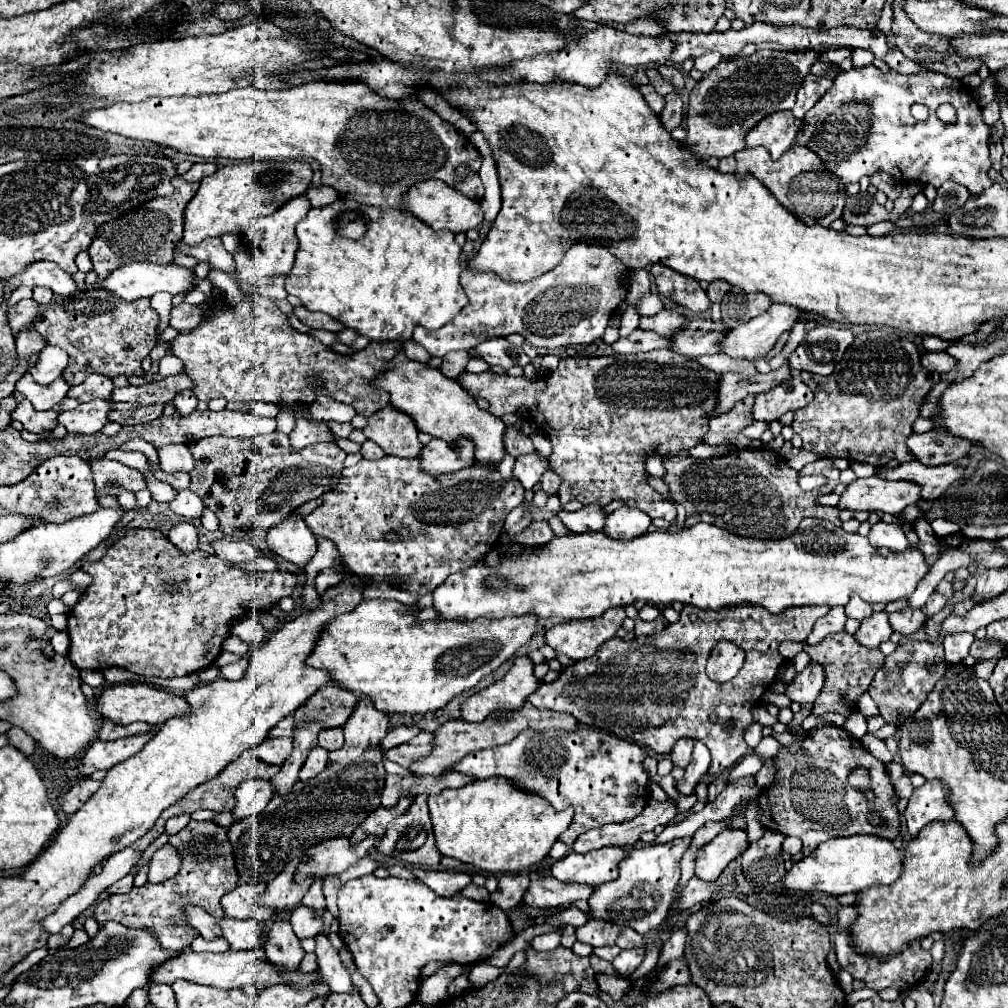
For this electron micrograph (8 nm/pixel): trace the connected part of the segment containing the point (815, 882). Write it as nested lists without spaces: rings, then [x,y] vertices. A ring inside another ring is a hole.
[[[876,835],[836,837],[820,843],[816,851],[796,861],[784,875],[784,885],[806,895],[844,895],[856,893],[872,885],[890,885],[902,871],[902,851],[892,847],[892,841]],[[826,885],[826,891],[824,891]]]

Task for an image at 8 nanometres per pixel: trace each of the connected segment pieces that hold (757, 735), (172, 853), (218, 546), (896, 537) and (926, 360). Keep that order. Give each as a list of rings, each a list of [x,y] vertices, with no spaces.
[[[752,723],[752,725],[748,725],[748,727],[744,729],[744,741],[746,741],[746,745],[748,745],[750,749],[754,749],[754,747],[760,743],[760,739],[762,739],[762,725]]]
[[[170,843],[164,845],[162,849],[158,849],[152,859],[150,859],[150,873],[148,873],[148,881],[150,883],[160,883],[166,881],[170,877],[174,877],[180,871],[182,859],[176,851],[176,847],[172,847]]]
[[[214,539],[212,543],[214,553],[224,561],[238,561],[238,563],[250,563],[256,559],[256,547],[252,547],[246,541],[234,541],[234,539]]]
[[[884,521],[876,523],[876,527],[870,529],[868,535],[872,547],[888,547],[894,551],[904,551],[904,547],[908,547],[908,539],[902,531],[900,525],[888,525]]]
[[[924,351],[922,357],[920,357],[920,363],[926,371],[932,371],[932,373],[946,373],[950,371],[956,363],[956,359],[952,359],[946,351]]]

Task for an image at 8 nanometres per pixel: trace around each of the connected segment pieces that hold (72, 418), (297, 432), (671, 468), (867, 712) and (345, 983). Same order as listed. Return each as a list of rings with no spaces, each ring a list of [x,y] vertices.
[[[104,399],[80,403],[76,409],[60,413],[58,423],[64,425],[68,433],[92,435],[92,433],[98,433],[108,423],[108,407],[110,407],[110,401],[104,401]]]
[[[294,415],[294,419],[296,419],[296,427],[290,433],[292,451],[300,451],[308,445],[322,443],[322,441],[334,443],[334,435],[330,433],[330,429],[324,421],[308,421],[308,419],[302,419],[302,415]]]
[[[768,449],[756,451],[730,451],[722,457],[712,459],[690,459],[680,455],[666,463],[664,481],[670,485],[670,493],[676,503],[686,509],[686,523],[710,523],[732,531],[740,537],[754,539],[786,539],[794,535],[800,521],[806,517],[826,519],[832,525],[840,527],[842,521],[838,517],[840,511],[836,507],[816,505],[816,497],[830,493],[838,485],[840,471],[834,467],[830,459],[818,459],[804,467],[804,475],[822,475],[828,483],[816,491],[802,491],[796,481],[796,471],[788,467],[778,453]]]
[[[864,693],[864,695],[860,697],[860,707],[858,707],[858,711],[860,711],[866,719],[878,715],[878,707],[876,707],[876,703],[872,701],[872,697],[870,697],[868,693]]]
[[[320,933],[316,935],[316,957],[318,957],[318,969],[320,975],[328,981],[330,989],[334,993],[352,993],[354,985],[350,979],[348,969],[340,963],[338,951],[332,947],[330,939]]]

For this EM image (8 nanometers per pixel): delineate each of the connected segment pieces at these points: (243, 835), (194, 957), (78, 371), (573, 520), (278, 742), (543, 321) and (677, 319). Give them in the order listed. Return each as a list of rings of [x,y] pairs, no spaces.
[[[360,699],[360,705],[356,711],[350,715],[348,723],[344,725],[344,747],[330,753],[330,763],[324,773],[320,773],[312,781],[298,781],[284,799],[272,797],[266,809],[260,815],[252,815],[248,819],[242,819],[234,823],[228,829],[228,839],[234,847],[234,861],[236,861],[236,871],[240,877],[240,883],[262,883],[274,879],[286,863],[292,859],[294,853],[304,853],[312,845],[328,839],[328,837],[350,837],[352,831],[372,813],[380,807],[380,793],[384,789],[384,779],[386,779],[386,769],[382,765],[384,751],[380,741],[384,739],[388,731],[388,715],[382,711],[372,711],[364,699]]]
[[[184,949],[176,957],[170,957],[152,969],[150,985],[158,985],[158,983],[172,985],[178,979],[186,979],[186,981],[192,981],[198,985],[210,985],[210,987],[218,987],[218,989],[240,989],[246,985],[254,985],[256,991],[264,991],[266,987],[276,985],[276,983],[294,983],[294,985],[312,983],[314,977],[316,977],[316,973],[302,975],[300,971],[282,975],[276,965],[260,959],[258,951],[232,951],[230,949],[226,953],[196,953],[192,949]]]
[[[88,289],[80,291],[76,295],[70,295],[64,299],[62,295],[54,295],[50,303],[40,305],[40,313],[36,321],[32,323],[32,331],[40,333],[48,345],[58,345],[68,353],[68,365],[62,373],[62,377],[70,385],[80,385],[90,373],[100,373],[110,379],[118,375],[144,375],[142,361],[148,357],[148,353],[156,347],[156,331],[158,331],[158,313],[150,307],[150,299],[136,299],[136,301],[124,301],[110,291],[104,289]]]
[[[586,505],[580,511],[558,511],[560,521],[572,531],[572,533],[590,533],[590,531],[600,531],[604,527],[606,515],[600,505]]]
[[[292,737],[264,739],[264,743],[260,743],[260,747],[256,747],[254,751],[262,761],[270,765],[282,765],[292,753]]]
[[[576,243],[568,249],[556,269],[528,283],[508,285],[492,273],[460,273],[460,285],[468,297],[468,305],[444,327],[428,331],[416,327],[414,341],[420,343],[432,357],[444,357],[450,351],[472,349],[482,339],[506,337],[520,333],[534,347],[566,347],[596,343],[612,313],[626,299],[626,267],[602,245]]]
[[[662,309],[652,317],[640,317],[638,329],[652,331],[652,333],[658,333],[658,335],[666,337],[668,333],[672,335],[672,331],[676,331],[676,327],[682,327],[684,323],[686,323],[686,319],[682,315],[678,315],[676,311]]]

